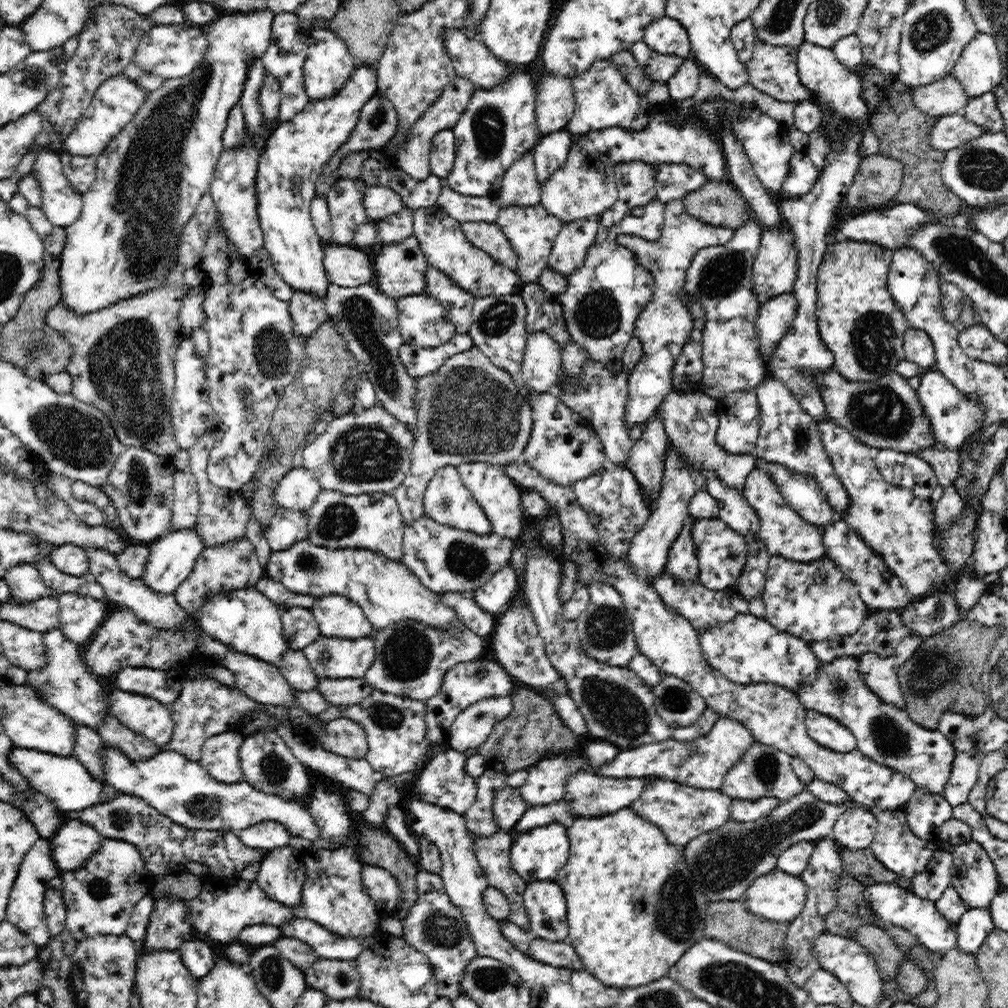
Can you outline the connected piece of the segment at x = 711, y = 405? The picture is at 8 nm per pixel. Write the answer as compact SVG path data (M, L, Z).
M700 388L686 392L673 390L656 407L654 415L662 421L664 431L668 433L669 442L676 453L686 458L690 467L700 471L716 471L716 476L723 484L738 490L741 495L744 494L745 478L756 466L756 458L752 455L741 457L730 454L717 443L716 432L720 426L720 417L715 400L701 392Z

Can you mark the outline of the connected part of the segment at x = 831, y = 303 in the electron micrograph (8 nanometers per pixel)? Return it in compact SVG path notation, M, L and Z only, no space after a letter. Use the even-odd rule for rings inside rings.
M843 239L827 246L824 260L817 272L818 302L816 320L821 339L830 353L834 353L834 370L851 382L873 382L895 370L904 358L904 333L909 328L904 313L887 289L887 276L894 250L873 242Z

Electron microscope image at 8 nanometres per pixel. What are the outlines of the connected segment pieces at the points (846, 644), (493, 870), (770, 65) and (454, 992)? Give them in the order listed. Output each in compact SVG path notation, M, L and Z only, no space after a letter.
M899 610L871 612L861 625L858 631L851 636L836 636L832 640L818 640L818 642L810 643L813 653L821 664L834 662L836 658L842 658L842 656L859 657L864 653L876 653L878 656L889 657L895 653L900 641L912 634L904 623L902 623Z
M508 832L492 834L492 836L478 836L471 833L474 842L474 853L477 857L478 863L481 865L485 873L489 886L493 886L506 896L508 903L512 906L512 912L508 917L508 921L523 928L526 932L530 932L529 918L524 907L524 889L526 882L512 869L512 862L510 859L511 846L513 844L514 836Z
M756 37L752 56L748 62L745 62L745 65L748 82L754 88L768 94L768 96L772 96L772 98L780 100L780 102L798 102L812 99L811 92L799 79L796 48L765 43Z
M420 870L416 876L417 902L409 909L403 921L403 939L428 957L436 980L438 996L453 1000L461 993L460 982L470 960L476 958L477 950L471 939L462 912L450 903L440 874Z

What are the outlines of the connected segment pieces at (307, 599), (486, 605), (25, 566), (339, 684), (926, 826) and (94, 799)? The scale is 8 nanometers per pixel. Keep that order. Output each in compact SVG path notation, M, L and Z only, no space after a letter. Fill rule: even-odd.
M266 576L258 580L254 587L267 596L280 610L294 607L309 609L317 599L312 595L292 592L280 581Z
M510 560L488 582L485 582L480 588L470 593L473 593L473 601L482 610L497 616L504 611L509 600L516 592L517 586L517 574Z
M27 562L12 566L3 579L10 589L10 601L26 603L47 596L46 582L36 567Z
M366 677L362 678L319 678L316 690L332 705L352 706L362 702L373 688Z
M917 788L901 810L912 833L932 842L938 840L940 826L953 818L953 808L942 794Z
M14 746L9 750L8 762L34 789L46 795L58 810L66 813L102 804L121 795L119 790L115 790L104 780L92 778L86 767L74 756L56 756L39 750Z

